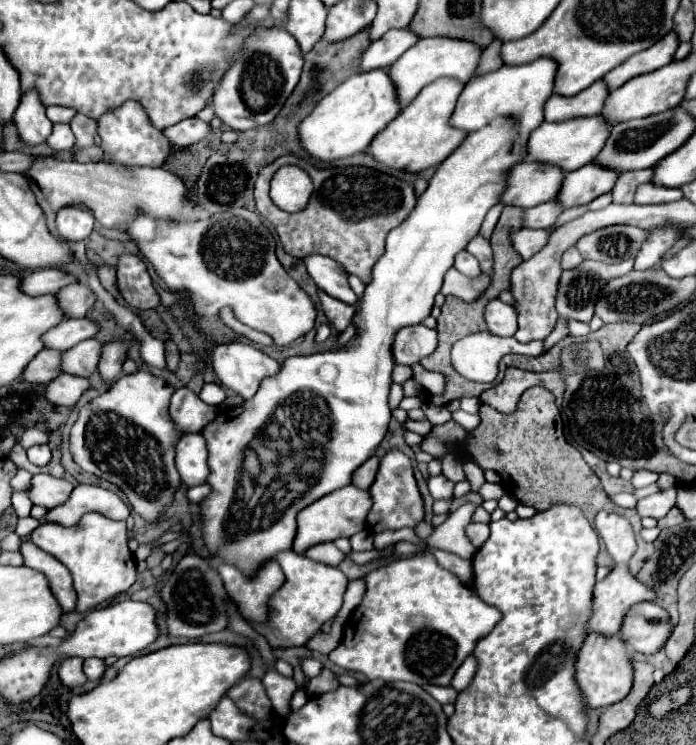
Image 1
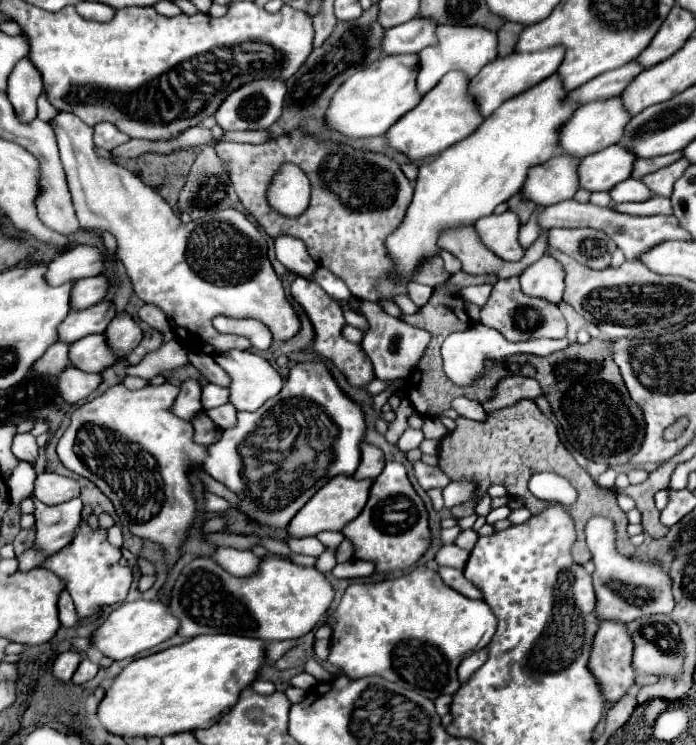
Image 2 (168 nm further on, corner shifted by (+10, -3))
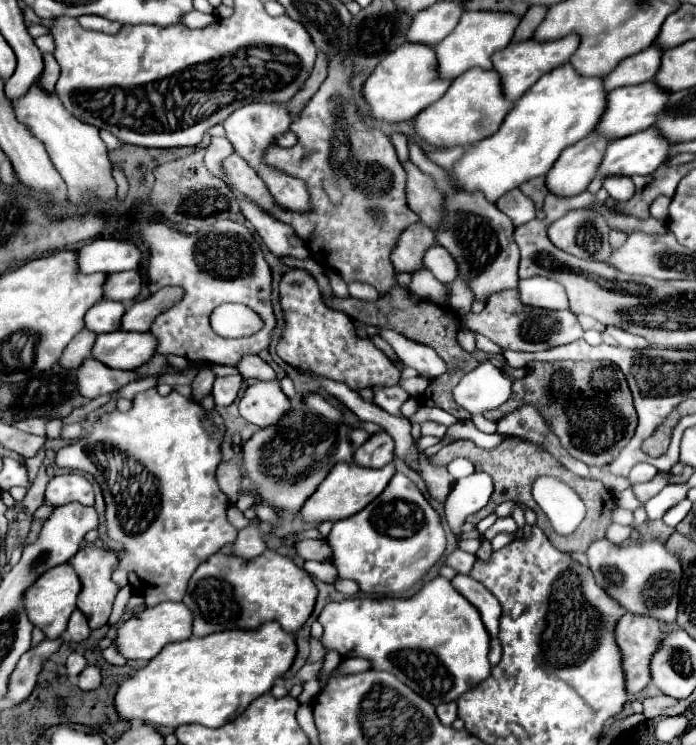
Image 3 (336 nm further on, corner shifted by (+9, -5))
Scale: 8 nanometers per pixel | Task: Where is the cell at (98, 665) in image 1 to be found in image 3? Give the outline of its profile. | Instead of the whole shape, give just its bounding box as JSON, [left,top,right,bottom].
[79,666,101,690]

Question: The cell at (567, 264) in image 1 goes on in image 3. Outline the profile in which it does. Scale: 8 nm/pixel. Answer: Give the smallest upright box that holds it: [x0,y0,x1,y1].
[519,276,567,310]

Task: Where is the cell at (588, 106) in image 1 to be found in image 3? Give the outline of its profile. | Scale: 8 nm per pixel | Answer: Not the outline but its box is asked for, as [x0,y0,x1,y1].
[603,44,661,92]

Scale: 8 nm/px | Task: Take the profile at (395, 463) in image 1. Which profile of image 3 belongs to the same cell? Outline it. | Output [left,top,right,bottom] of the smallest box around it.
[327,472,445,594]

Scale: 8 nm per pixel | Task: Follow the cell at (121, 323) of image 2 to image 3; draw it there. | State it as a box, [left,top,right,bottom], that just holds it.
[121,288,183,332]

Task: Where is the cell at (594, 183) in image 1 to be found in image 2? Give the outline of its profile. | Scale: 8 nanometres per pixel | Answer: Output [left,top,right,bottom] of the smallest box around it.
[578,144,636,192]

